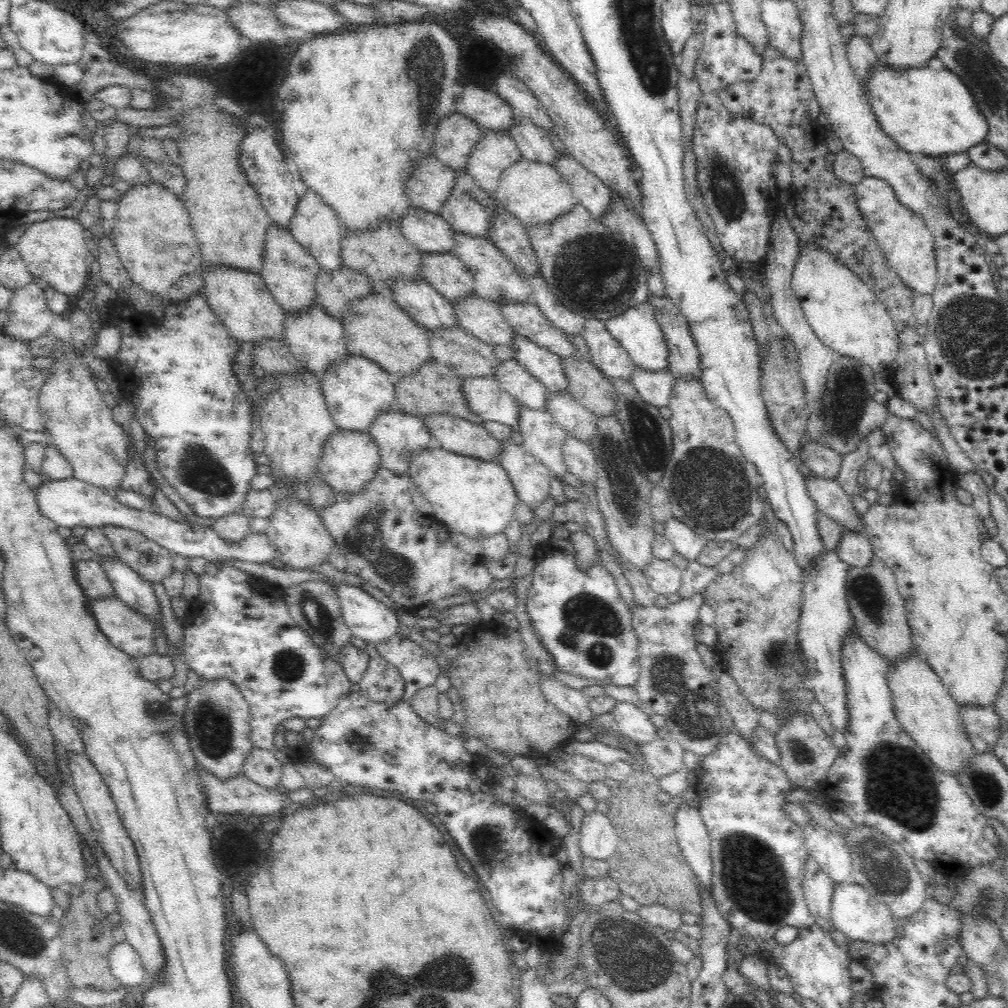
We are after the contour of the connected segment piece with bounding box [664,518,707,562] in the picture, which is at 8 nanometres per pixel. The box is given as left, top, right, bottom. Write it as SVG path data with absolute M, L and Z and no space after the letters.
M674 518L666 522L665 531L664 536L670 540L675 552L689 562L694 561L707 544L704 538L697 536L688 526Z

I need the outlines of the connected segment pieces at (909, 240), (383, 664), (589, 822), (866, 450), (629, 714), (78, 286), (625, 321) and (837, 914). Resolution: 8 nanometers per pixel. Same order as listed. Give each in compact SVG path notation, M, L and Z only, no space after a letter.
M864 178L854 185L854 195L856 195L856 206L874 240L882 247L890 268L896 271L900 280L909 289L912 289L914 296L932 296L937 281L934 239L924 219L920 219L904 205L900 205L892 187L884 180Z
M366 646L368 666L358 688L371 701L393 705L404 694L404 679L398 669L388 663L376 646Z
M595 811L583 816L578 838L582 855L597 861L608 861L616 852L618 841L607 815Z
M864 436L856 444L856 448L852 452L843 455L838 476L835 478L838 481L838 485L849 494L854 509L862 516L864 516L870 507L870 504L862 496L858 495L865 489L861 481L861 467L869 458L870 448L867 437Z
M618 701L612 707L611 713L614 714L617 726L624 736L630 736L638 743L644 744L657 738L657 728L649 716L634 704Z
M53 217L33 223L13 243L26 263L32 278L66 297L78 296L84 292L91 275L87 231L76 218Z
M649 301L639 306L628 308L627 312L605 321L605 325L610 335L630 355L636 367L652 372L663 371L669 368L669 348L667 347L664 333L656 320L654 307L650 305Z
M853 881L835 885L831 898L830 914L833 926L844 933L850 941L859 940L880 944L897 936L894 933L894 926L896 926L894 920L896 918L889 907Z

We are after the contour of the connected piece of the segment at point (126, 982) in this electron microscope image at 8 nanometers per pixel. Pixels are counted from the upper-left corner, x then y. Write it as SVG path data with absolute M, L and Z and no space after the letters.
M127 941L114 946L113 955L109 958L109 967L116 980L123 986L140 986L144 983L144 970L141 959L127 945Z

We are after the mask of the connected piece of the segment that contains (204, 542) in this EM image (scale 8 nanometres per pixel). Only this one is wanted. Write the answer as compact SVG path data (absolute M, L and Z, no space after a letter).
M73 476L64 480L43 481L38 488L33 488L36 493L36 503L41 514L56 524L56 527L72 529L76 526L88 528L104 528L114 526L140 532L145 538L156 542L164 549L170 551L174 556L185 556L194 558L202 556L209 562L215 562L220 558L235 558L250 563L266 565L267 562L276 558L275 548L265 534L249 533L238 544L227 544L218 537L218 534L210 526L194 525L190 523L172 522L160 514L151 510L134 510L124 506L115 500L110 492L100 489L94 485L78 480Z

